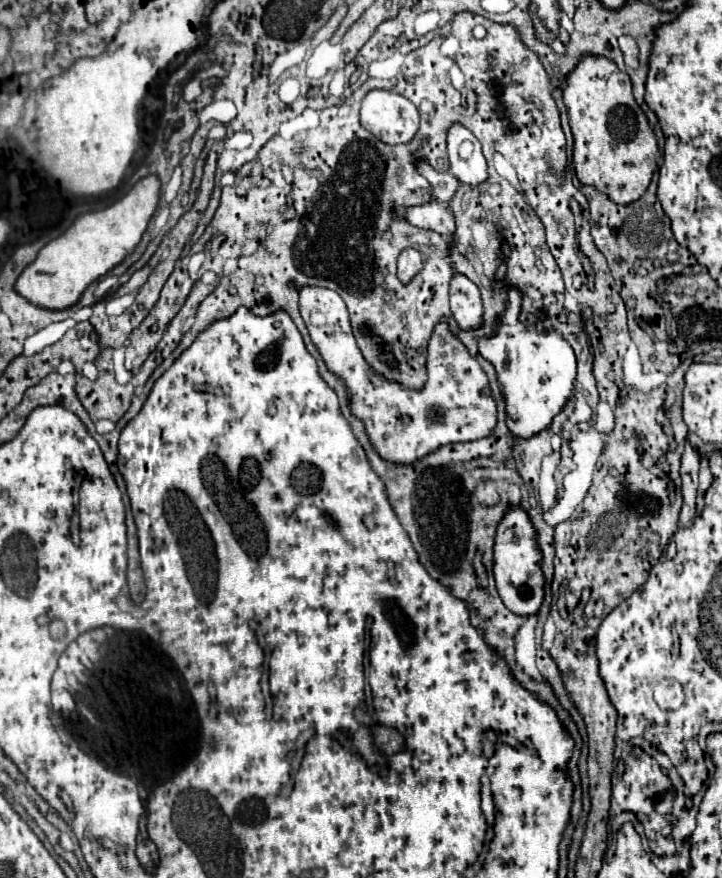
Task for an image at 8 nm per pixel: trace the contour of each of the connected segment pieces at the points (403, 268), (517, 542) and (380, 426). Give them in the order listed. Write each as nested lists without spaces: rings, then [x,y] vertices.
[[[407,248],[401,252],[399,260],[397,260],[397,276],[403,284],[409,284],[419,272],[423,270],[423,258],[417,250]]]
[[[511,508],[499,524],[495,538],[495,580],[503,604],[515,614],[537,614],[543,602],[543,574],[539,568],[539,560],[541,552],[537,548],[537,532],[527,512],[521,508]]]
[[[305,286],[299,292],[299,310],[301,310],[301,318],[303,318],[303,322],[309,330],[309,336],[313,340],[313,344],[317,346],[319,354],[325,360],[325,366],[329,368],[329,372],[337,374],[343,380],[345,388],[349,390],[351,414],[365,424],[371,446],[375,448],[375,452],[385,462],[395,462],[395,464],[409,466],[409,464],[425,458],[427,454],[435,452],[437,448],[441,448],[445,444],[479,440],[479,438],[485,438],[487,434],[491,434],[491,430],[495,428],[497,410],[495,410],[495,402],[493,402],[493,398],[489,394],[489,388],[487,388],[487,376],[481,370],[481,366],[477,364],[477,360],[471,358],[465,344],[451,332],[445,318],[441,318],[437,322],[437,326],[433,330],[433,336],[429,340],[429,354],[427,354],[429,380],[421,390],[409,390],[409,388],[405,388],[403,384],[399,384],[395,380],[387,380],[383,374],[377,374],[375,370],[371,372],[371,366],[367,364],[367,360],[363,358],[361,350],[355,344],[355,338],[353,338],[353,332],[351,332],[351,326],[349,326],[347,306],[339,298],[339,294],[335,294],[329,288]]]

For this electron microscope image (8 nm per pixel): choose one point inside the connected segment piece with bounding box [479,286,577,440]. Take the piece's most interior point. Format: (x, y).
(536, 367)

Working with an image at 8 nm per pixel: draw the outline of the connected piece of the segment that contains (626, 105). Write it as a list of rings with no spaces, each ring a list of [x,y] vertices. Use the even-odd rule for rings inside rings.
[[[581,58],[567,76],[563,100],[575,138],[573,166],[579,182],[595,186],[615,204],[639,200],[658,168],[659,147],[645,112],[633,98],[629,76],[609,58]]]

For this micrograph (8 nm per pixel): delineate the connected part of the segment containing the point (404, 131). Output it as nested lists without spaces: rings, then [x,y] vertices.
[[[371,90],[361,102],[361,126],[385,144],[409,142],[419,130],[417,106],[391,90]]]

